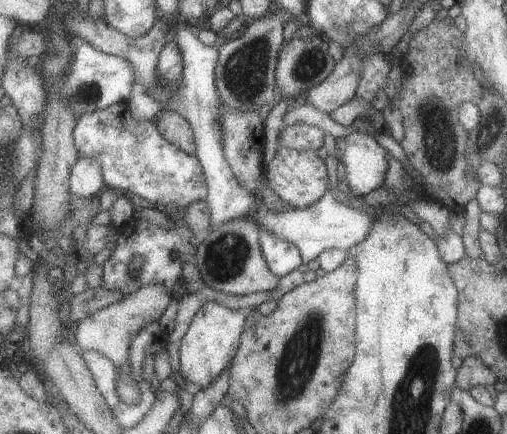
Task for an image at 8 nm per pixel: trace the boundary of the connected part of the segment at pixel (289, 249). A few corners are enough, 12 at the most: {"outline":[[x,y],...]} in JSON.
{"outline":[[262,229],[260,245],[279,278],[304,264],[300,248]]}

